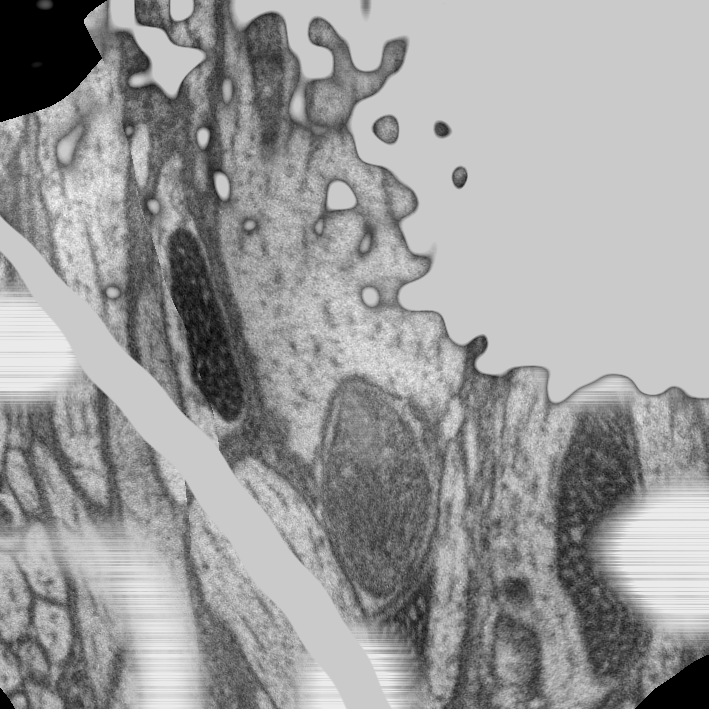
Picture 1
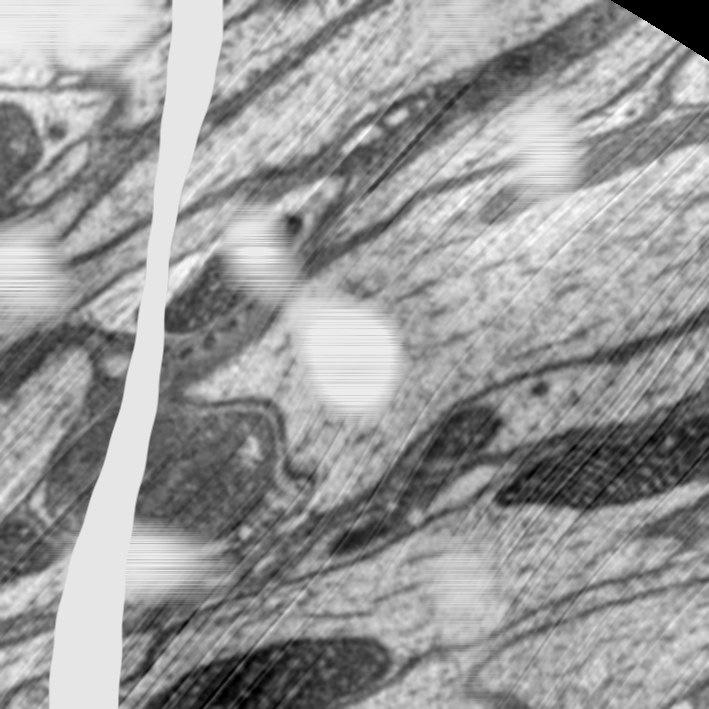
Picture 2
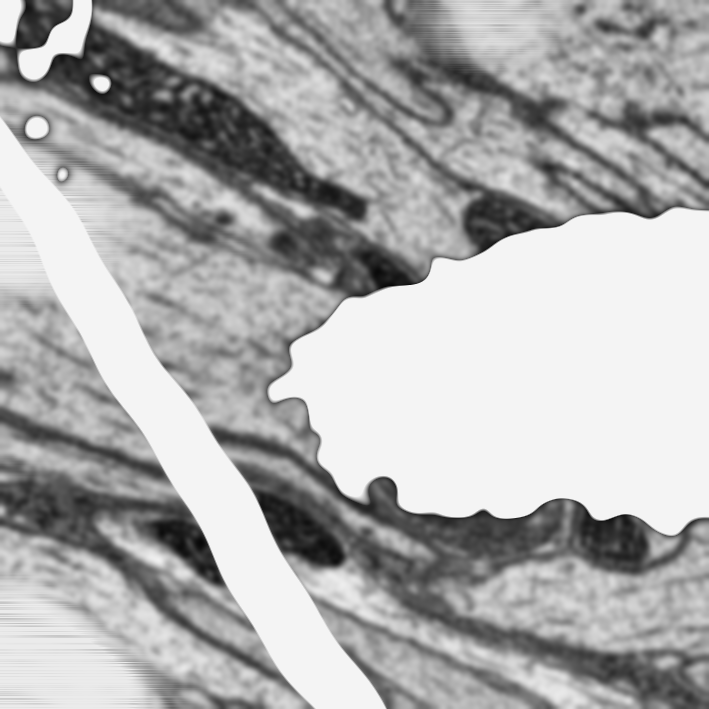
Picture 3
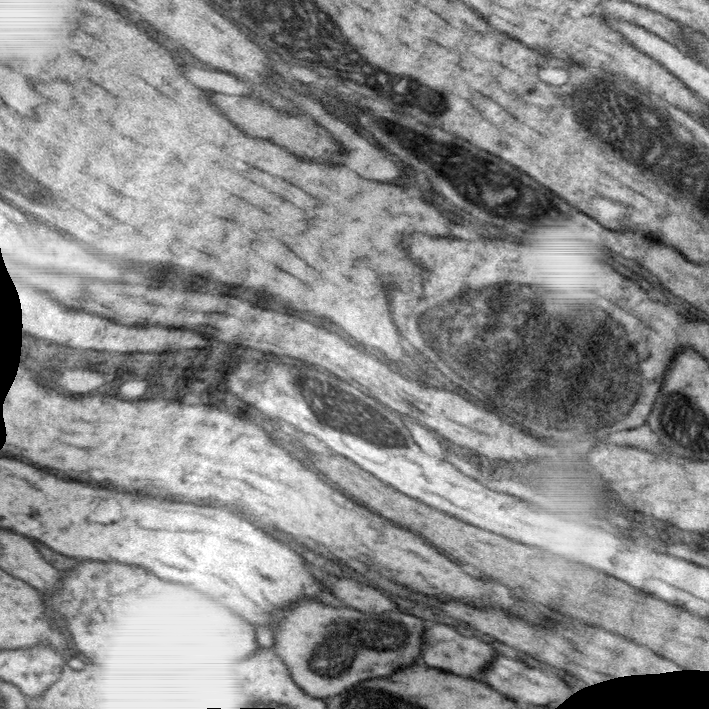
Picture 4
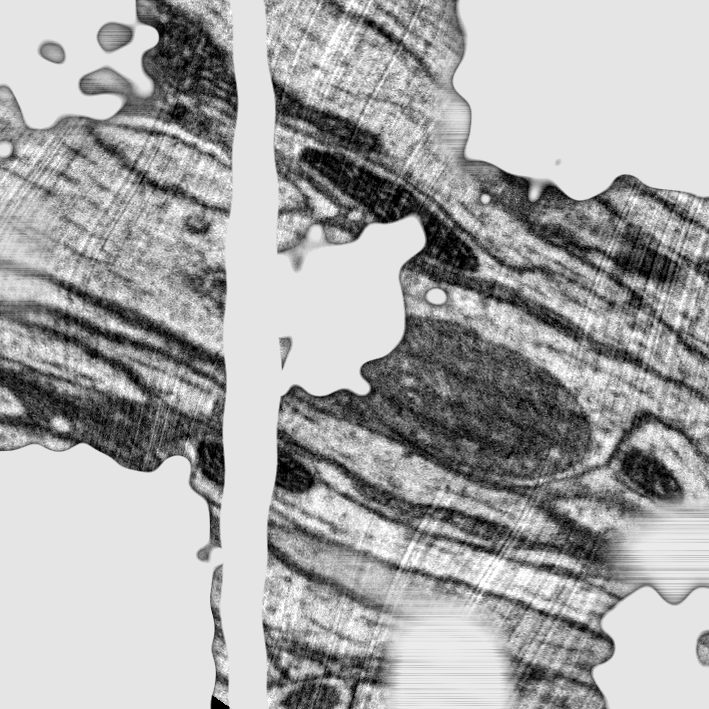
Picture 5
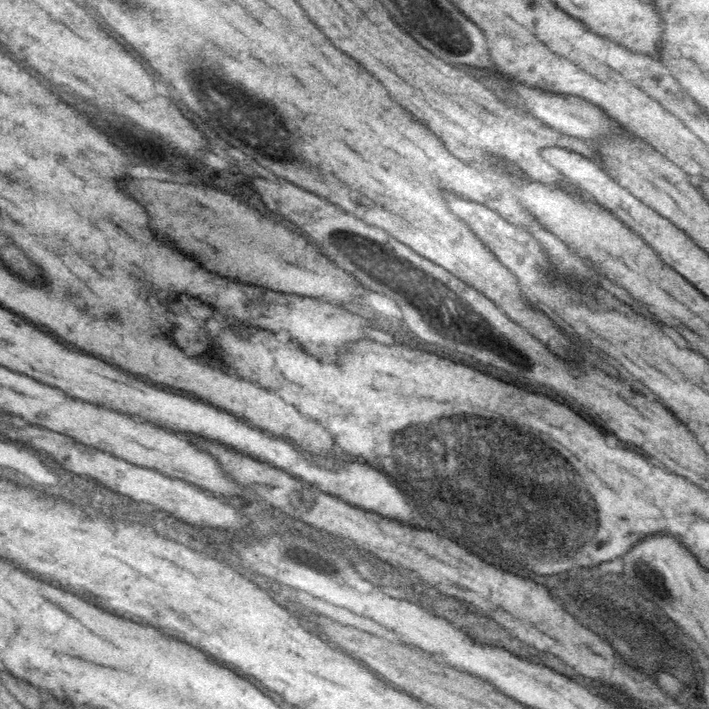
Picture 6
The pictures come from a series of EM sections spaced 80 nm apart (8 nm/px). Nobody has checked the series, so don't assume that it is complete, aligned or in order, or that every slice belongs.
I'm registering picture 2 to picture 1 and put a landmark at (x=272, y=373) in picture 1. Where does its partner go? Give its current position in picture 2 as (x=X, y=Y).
(x=223, y=353)

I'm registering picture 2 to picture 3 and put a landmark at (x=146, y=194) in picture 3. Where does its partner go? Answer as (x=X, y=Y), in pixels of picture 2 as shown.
(x=608, y=354)

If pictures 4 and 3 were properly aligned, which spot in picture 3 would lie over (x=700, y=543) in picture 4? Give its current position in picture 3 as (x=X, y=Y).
(x=622, y=662)

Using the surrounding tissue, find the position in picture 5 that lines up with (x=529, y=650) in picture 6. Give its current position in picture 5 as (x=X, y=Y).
(x=521, y=551)

